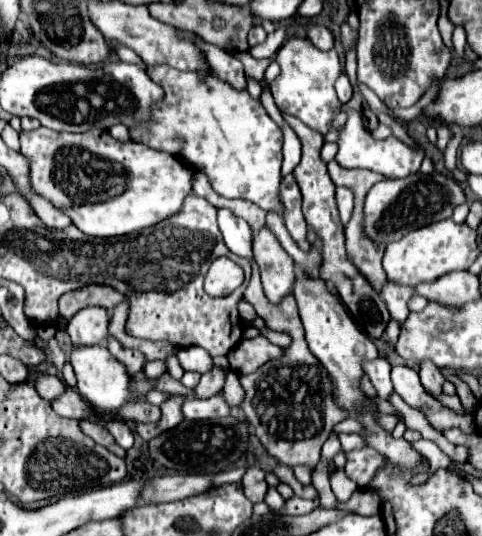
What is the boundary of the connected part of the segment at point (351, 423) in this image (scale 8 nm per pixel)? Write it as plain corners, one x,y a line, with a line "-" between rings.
349,416
343,421
339,422
334,426
333,430
336,434
346,432
346,433
359,433
363,431
363,425
359,423
354,417

